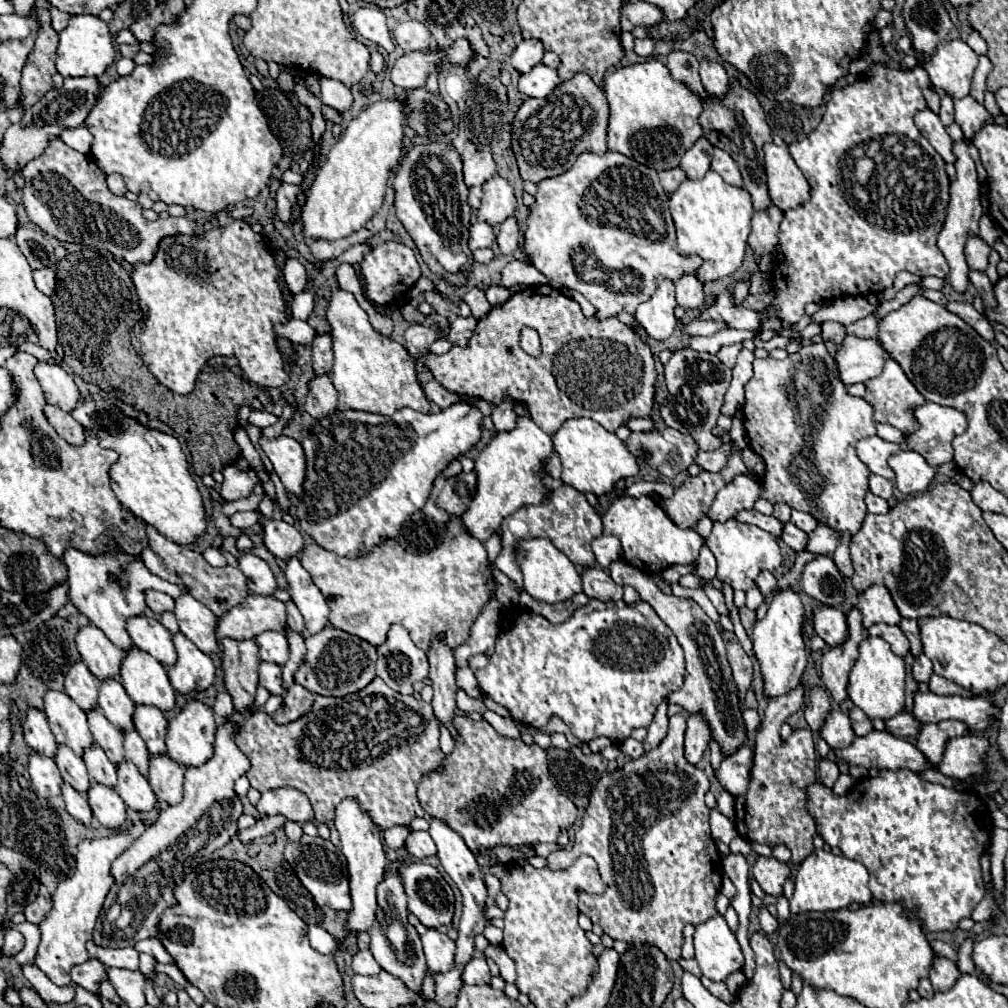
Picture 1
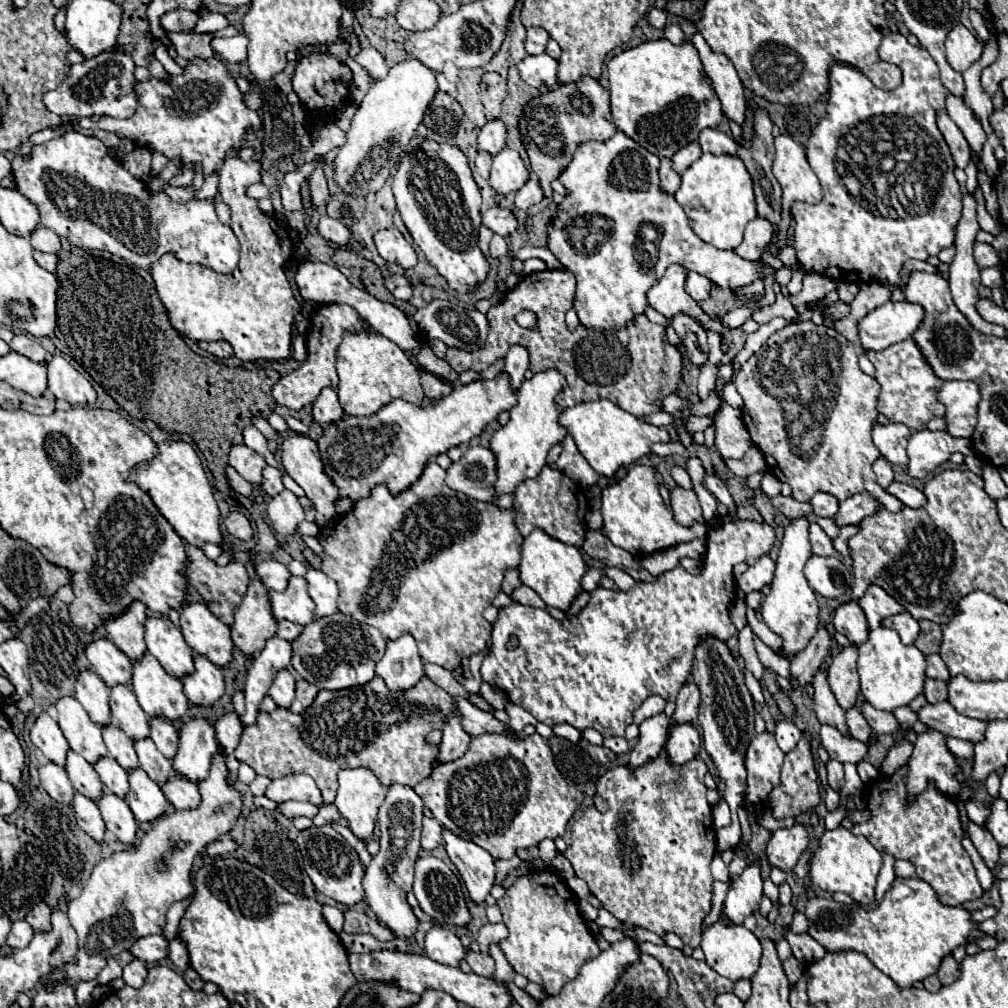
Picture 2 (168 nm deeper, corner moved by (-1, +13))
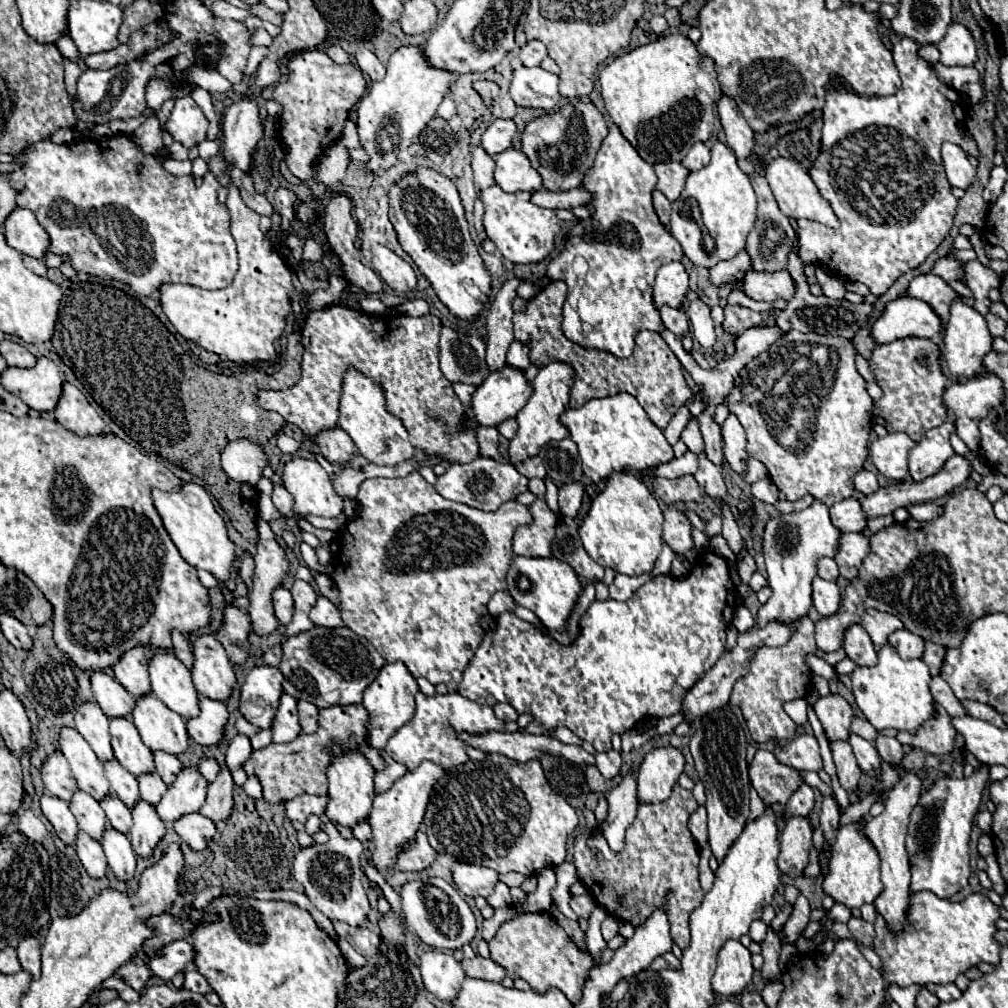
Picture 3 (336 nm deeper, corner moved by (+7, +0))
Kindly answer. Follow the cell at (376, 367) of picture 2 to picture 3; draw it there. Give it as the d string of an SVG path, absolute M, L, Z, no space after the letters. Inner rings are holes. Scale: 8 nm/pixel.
M349 368L345 374L339 410L339 426L351 436L359 454L365 456L369 462L375 462L379 466L397 466L399 462L413 458L415 450L407 438L407 430L399 418L393 418L385 410L385 398L381 394L381 388L375 382L369 382L369 378L365 378L363 374L357 374L357 370L353 368Z

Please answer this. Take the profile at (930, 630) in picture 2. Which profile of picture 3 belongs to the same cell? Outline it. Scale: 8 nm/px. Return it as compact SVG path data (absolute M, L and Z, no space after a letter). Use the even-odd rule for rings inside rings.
M927 642L925 646L925 654L923 654L923 662L929 666L931 674L933 676L939 676L941 672L941 664L943 664L943 658L945 658L945 648L939 646L939 644L933 644L933 642Z

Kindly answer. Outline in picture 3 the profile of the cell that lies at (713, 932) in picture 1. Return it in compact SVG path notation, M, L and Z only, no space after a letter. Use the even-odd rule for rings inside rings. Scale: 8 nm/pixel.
M737 940L725 942L717 956L713 990L721 996L739 996L753 978L751 952Z

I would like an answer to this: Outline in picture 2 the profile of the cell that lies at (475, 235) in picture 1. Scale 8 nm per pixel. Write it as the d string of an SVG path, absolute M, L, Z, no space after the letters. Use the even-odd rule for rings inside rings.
M493 207L493 209L487 209L483 215L481 215L481 221L485 227L489 227L493 233L497 235L509 235L515 227L517 227L517 219L511 211L507 209L501 209L501 207Z

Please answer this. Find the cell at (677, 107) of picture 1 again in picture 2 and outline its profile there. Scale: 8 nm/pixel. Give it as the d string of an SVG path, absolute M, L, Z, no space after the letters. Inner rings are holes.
M667 39L641 43L633 49L615 55L607 63L607 77L611 93L611 113L617 131L625 133L657 157L673 157L681 147L695 141L699 137L699 131L707 127L713 129L723 119L719 97L715 95L709 79L705 77L701 59L697 57L697 49L691 43L673 45Z

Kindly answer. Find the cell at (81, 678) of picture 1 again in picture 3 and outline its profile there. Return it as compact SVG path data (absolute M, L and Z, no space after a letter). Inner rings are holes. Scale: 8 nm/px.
M93 702L81 704L81 708L75 712L75 724L77 724L77 732L89 742L99 762L113 760L113 748L109 744L111 740L109 718L103 714L103 710L97 704Z

